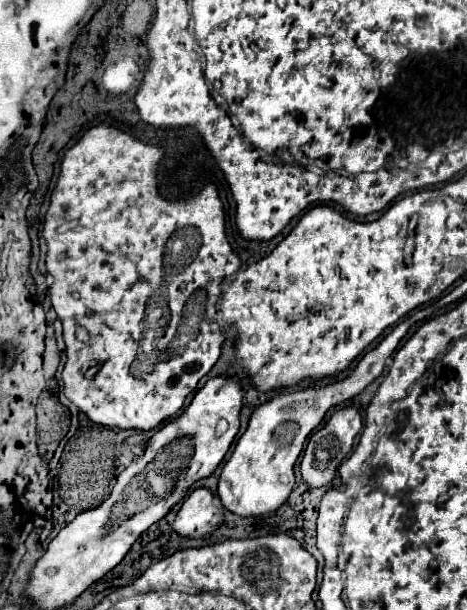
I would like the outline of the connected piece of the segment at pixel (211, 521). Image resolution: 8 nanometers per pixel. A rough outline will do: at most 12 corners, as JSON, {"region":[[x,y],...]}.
{"region":[[209,489],[189,493],[173,531],[201,539],[223,523]]}

